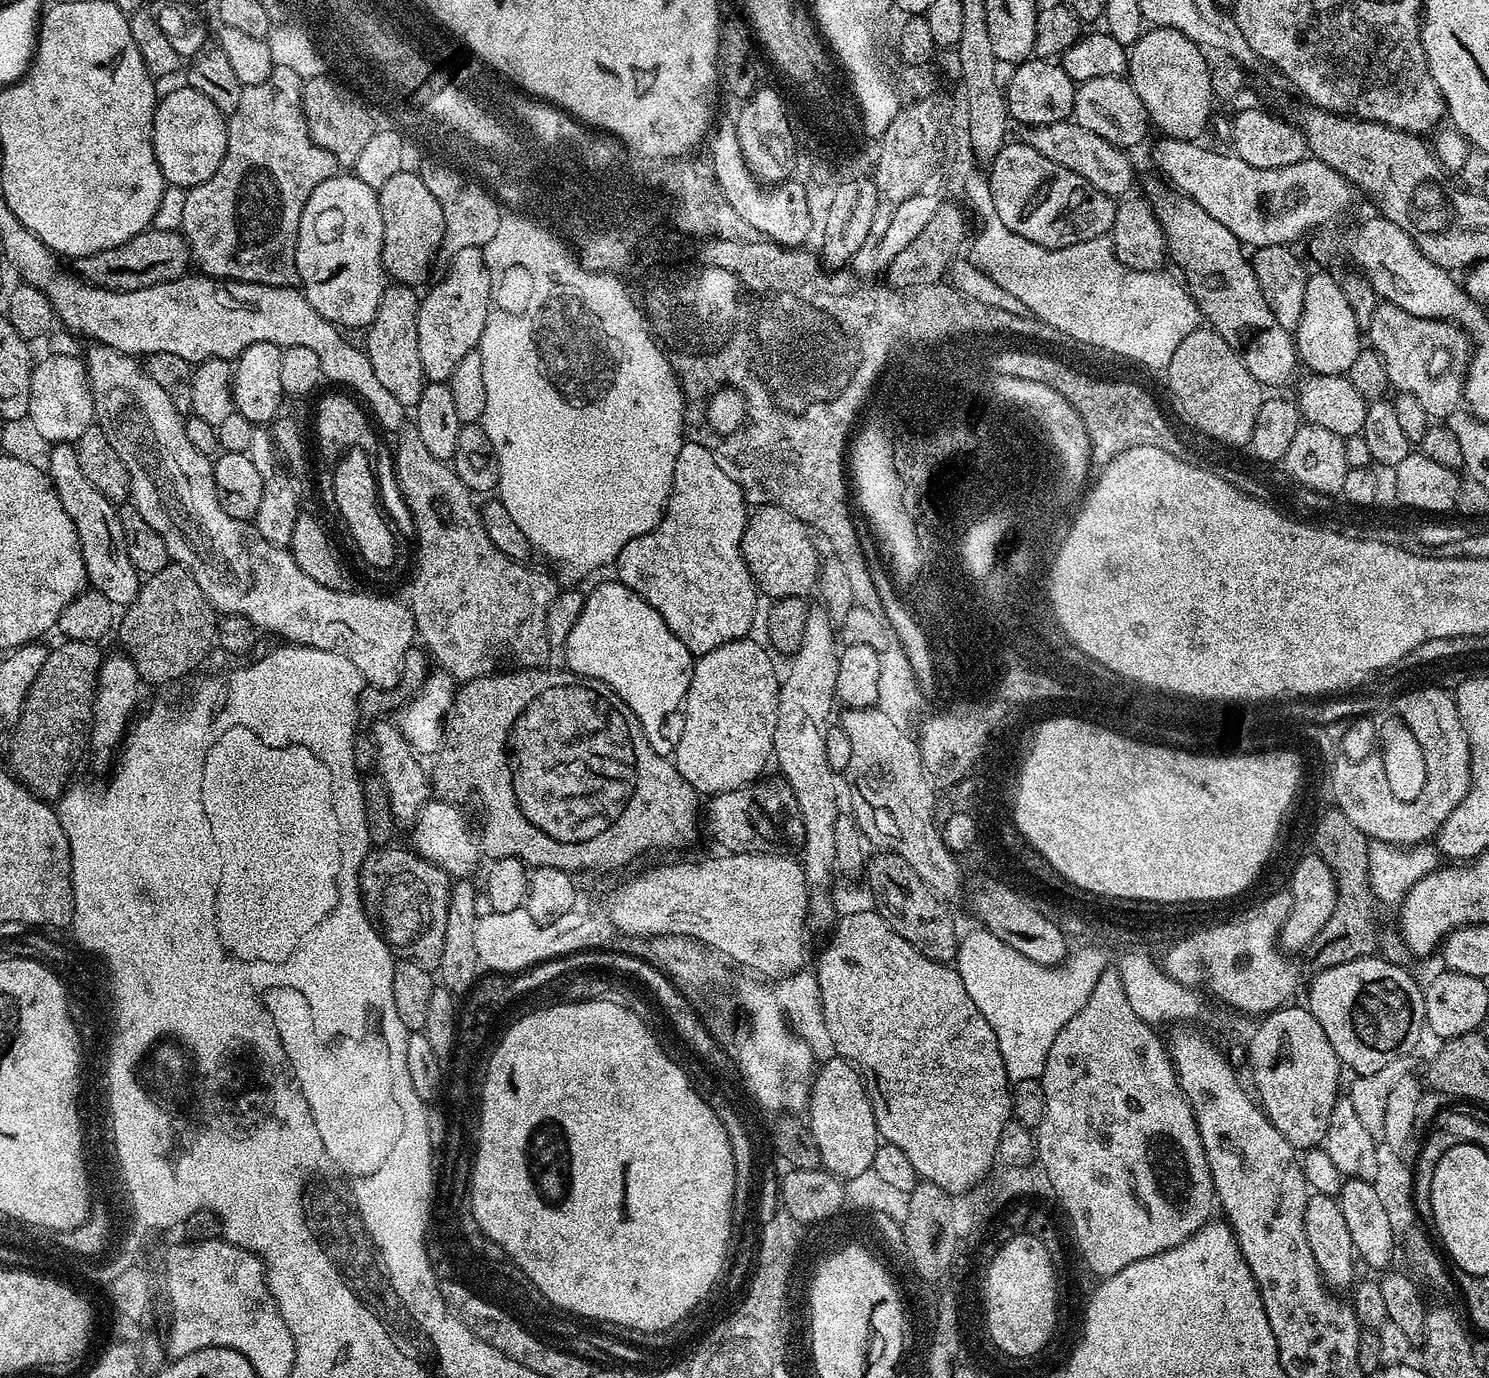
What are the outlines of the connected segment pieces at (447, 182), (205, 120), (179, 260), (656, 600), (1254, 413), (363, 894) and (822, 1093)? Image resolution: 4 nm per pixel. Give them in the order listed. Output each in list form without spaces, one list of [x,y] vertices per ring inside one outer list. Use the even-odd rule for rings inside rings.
[[[424,164],[418,168],[422,182],[426,182],[430,194],[438,198],[438,206],[442,206],[444,237],[434,261],[435,267],[440,270],[447,270],[451,266],[454,254],[471,248],[483,248],[488,244],[500,228],[502,215],[496,196],[483,183],[469,178],[459,167],[448,164]]]
[[[181,86],[176,88],[173,92],[168,92],[159,97],[156,109],[154,110],[154,122],[152,123],[152,145],[154,146],[154,154],[156,155],[156,161],[158,166],[162,170],[165,181],[173,188],[183,188],[185,190],[198,186],[202,182],[206,182],[213,174],[218,170],[218,166],[222,162],[222,158],[226,154],[226,146],[228,145],[228,122],[225,113],[218,110],[218,106],[214,106],[214,102],[210,102],[210,98],[206,98],[206,94],[202,94],[198,90],[189,88],[187,86]]]
[[[152,227],[128,239],[122,246],[99,251],[98,254],[79,256],[73,259],[72,268],[81,279],[100,288],[119,292],[133,292],[148,289],[152,285],[179,280],[187,275],[191,263],[191,253],[183,233],[177,229],[163,231]]]
[[[684,443],[682,450],[678,450],[678,462],[674,462],[674,478],[672,479],[672,492],[668,495],[668,504],[664,508],[664,516],[656,523],[656,528],[622,546],[622,550],[617,554],[614,561],[616,568],[615,579],[626,587],[634,589],[640,597],[647,602],[651,608],[658,610],[658,614],[666,622],[668,629],[676,635],[690,650],[693,657],[705,656],[710,650],[722,646],[731,640],[743,640],[749,635],[752,628],[752,619],[756,616],[756,596],[758,589],[752,580],[752,575],[748,572],[748,567],[744,561],[744,555],[740,552],[740,543],[744,533],[744,525],[748,523],[750,515],[749,505],[746,503],[743,490],[740,488],[739,479],[729,469],[722,469],[715,462],[714,454],[701,443]]]
[[[1201,326],[1196,330],[1192,331],[1182,340],[1181,345],[1178,346],[1177,350],[1174,350],[1174,355],[1170,358],[1170,362],[1164,366],[1164,372],[1166,372],[1166,384],[1168,386],[1169,392],[1172,394],[1178,412],[1183,420],[1183,422],[1198,430],[1200,433],[1228,446],[1234,446],[1236,448],[1240,446],[1247,447],[1253,438],[1255,419],[1258,418],[1258,410],[1261,409],[1261,402],[1266,398],[1264,393],[1263,385],[1257,382],[1257,379],[1250,374],[1247,370],[1245,364],[1242,362],[1236,351],[1222,338],[1216,331],[1212,330],[1207,326]]]
[[[377,847],[364,857],[360,867],[360,900],[364,904],[364,913],[400,960],[414,960],[429,970],[439,969],[442,942],[446,942],[450,877],[429,860],[423,860],[421,856],[416,855],[415,851],[407,847],[406,849],[394,847]]]
[[[843,1058],[825,1060],[815,1069],[806,1105],[806,1123],[818,1142],[820,1163],[825,1172],[847,1182],[871,1169],[876,1147],[882,1143],[874,1122],[874,1110],[864,1078]]]

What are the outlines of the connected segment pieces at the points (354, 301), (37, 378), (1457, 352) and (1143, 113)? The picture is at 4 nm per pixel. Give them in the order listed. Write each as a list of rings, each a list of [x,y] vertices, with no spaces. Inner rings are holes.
[[[354,174],[331,176],[326,178],[326,182],[322,182],[315,188],[314,194],[310,194],[310,198],[302,210],[302,218],[298,222],[296,275],[299,287],[302,289],[305,298],[310,302],[310,306],[314,306],[314,310],[318,310],[318,314],[322,314],[322,318],[326,318],[331,324],[337,325],[344,330],[349,330],[348,328],[367,329],[378,310],[378,302],[382,298],[386,287],[386,273],[384,271],[384,263],[382,262],[382,210],[380,209],[380,198],[377,189],[366,186],[366,182],[362,182]]]
[[[48,356],[33,367],[27,415],[44,439],[52,444],[72,444],[94,423],[95,414],[88,366],[81,357]]]
[[[1380,302],[1374,310],[1374,318],[1366,326],[1366,340],[1382,358],[1389,385],[1396,388],[1397,393],[1405,392],[1418,398],[1418,402],[1422,402],[1422,410],[1426,410],[1429,418],[1436,419],[1437,416],[1437,421],[1444,422],[1451,411],[1461,407],[1464,378],[1470,359],[1470,340],[1455,324],[1449,324],[1447,320],[1427,320],[1391,302]]]
[[[1124,76],[1079,81],[1074,94],[1071,119],[1082,126],[1082,130],[1090,130],[1093,134],[1098,134],[1098,138],[1106,138],[1106,142],[1125,150],[1132,150],[1135,144],[1142,143],[1144,135],[1150,129],[1146,106],[1142,106],[1142,98],[1138,98],[1132,81]]]

